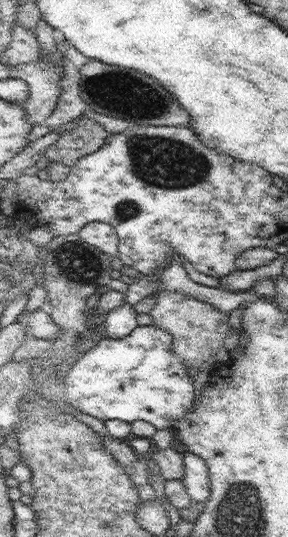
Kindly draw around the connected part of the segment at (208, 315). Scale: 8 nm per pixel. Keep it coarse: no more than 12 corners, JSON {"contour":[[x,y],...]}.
{"contour":[[158,289],[148,314],[187,369],[214,359],[229,313]]}

